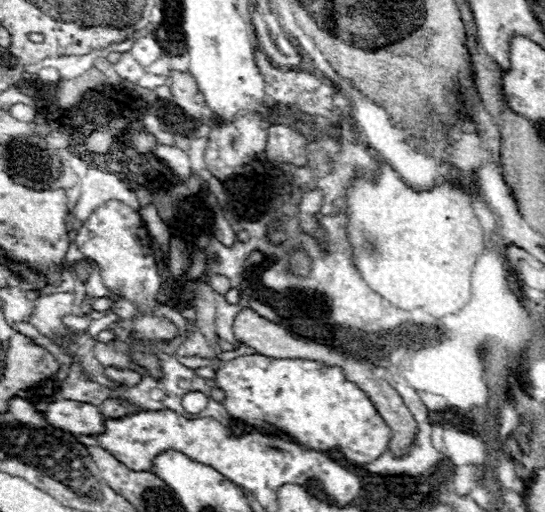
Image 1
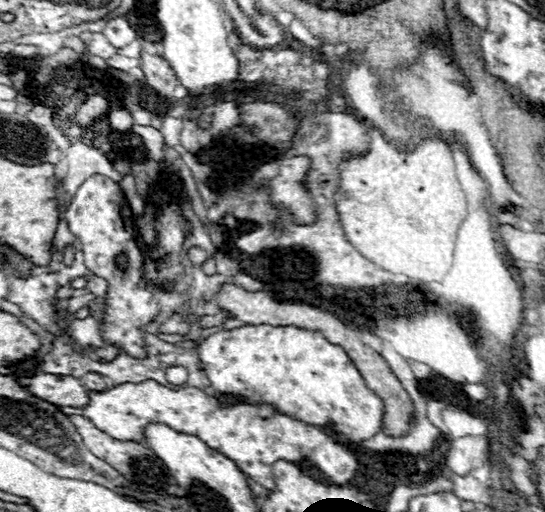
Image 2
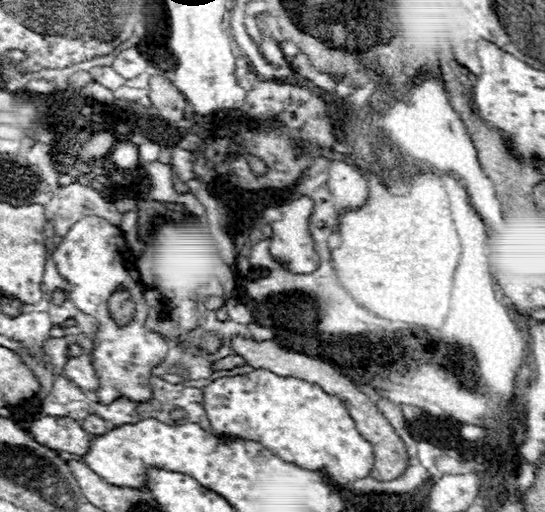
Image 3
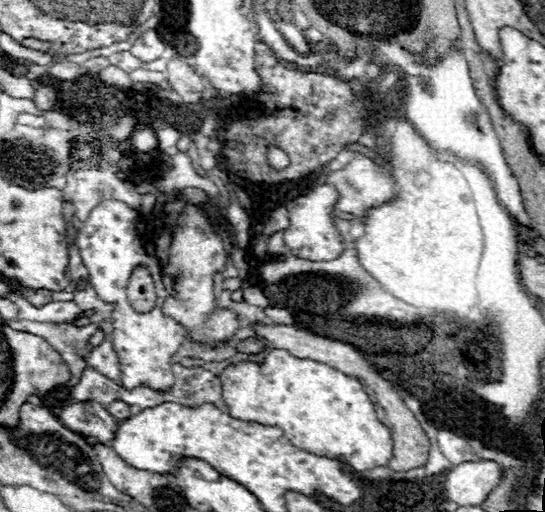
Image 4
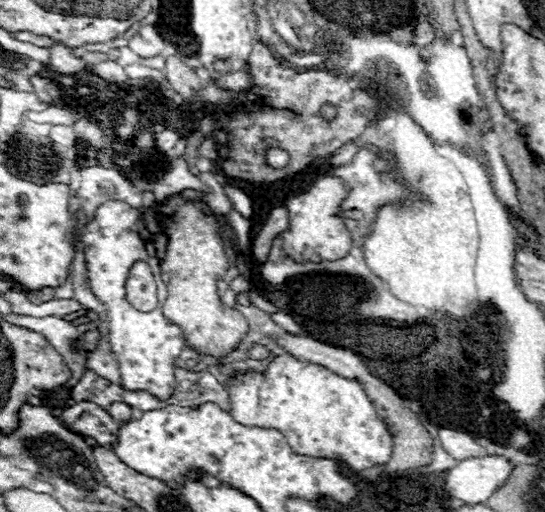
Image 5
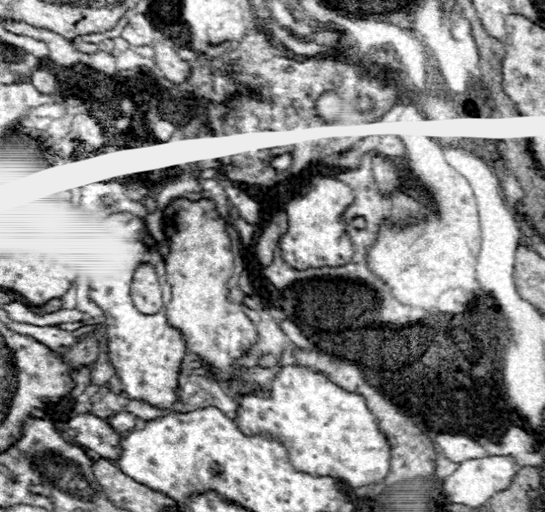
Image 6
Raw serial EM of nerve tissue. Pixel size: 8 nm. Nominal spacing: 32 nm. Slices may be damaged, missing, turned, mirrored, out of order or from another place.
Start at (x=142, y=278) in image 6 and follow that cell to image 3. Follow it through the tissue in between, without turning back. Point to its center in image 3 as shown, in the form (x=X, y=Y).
(x=120, y=304)

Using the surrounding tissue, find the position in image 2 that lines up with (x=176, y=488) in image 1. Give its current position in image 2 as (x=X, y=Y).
(x=162, y=457)

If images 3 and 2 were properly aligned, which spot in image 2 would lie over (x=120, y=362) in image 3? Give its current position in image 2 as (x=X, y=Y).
(x=120, y=323)

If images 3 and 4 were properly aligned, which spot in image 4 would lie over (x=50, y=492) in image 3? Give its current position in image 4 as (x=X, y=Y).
(x=75, y=475)

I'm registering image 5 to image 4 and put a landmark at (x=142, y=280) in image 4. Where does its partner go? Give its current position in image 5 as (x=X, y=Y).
(x=143, y=279)

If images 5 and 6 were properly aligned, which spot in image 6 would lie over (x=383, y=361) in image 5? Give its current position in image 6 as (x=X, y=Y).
(x=382, y=370)

